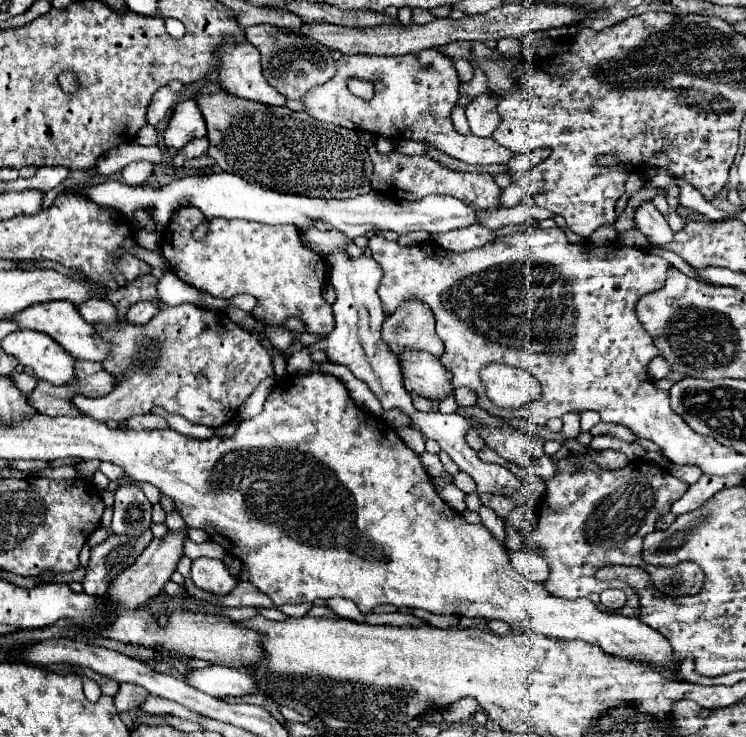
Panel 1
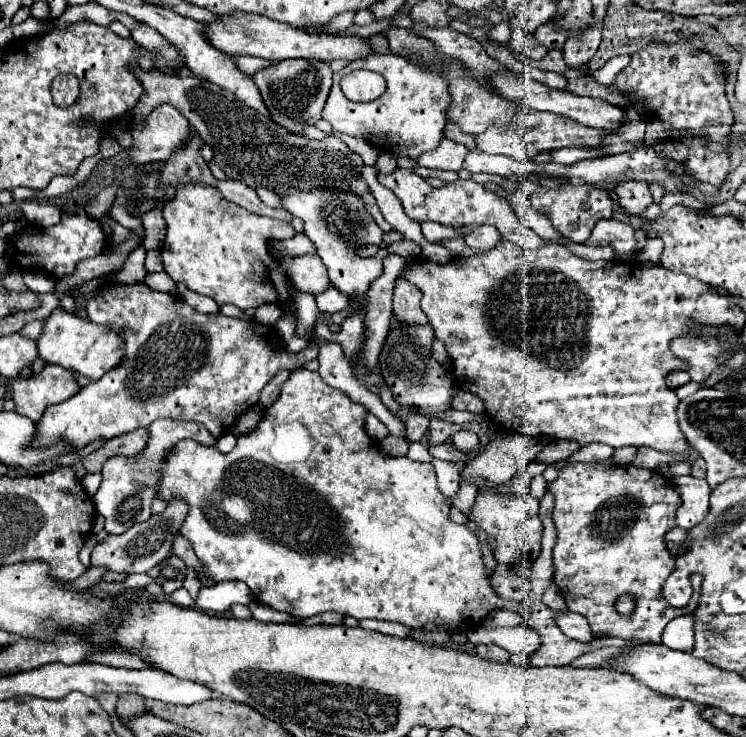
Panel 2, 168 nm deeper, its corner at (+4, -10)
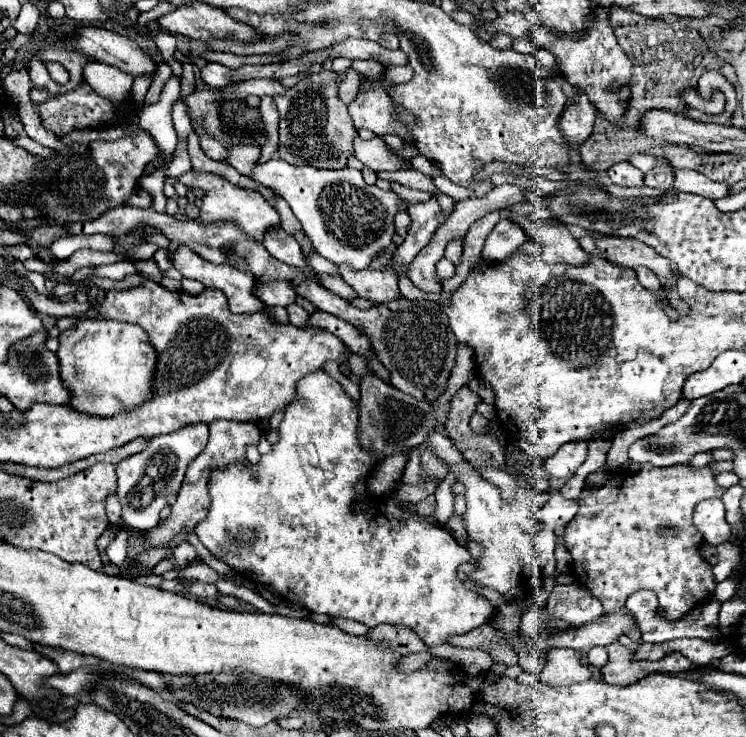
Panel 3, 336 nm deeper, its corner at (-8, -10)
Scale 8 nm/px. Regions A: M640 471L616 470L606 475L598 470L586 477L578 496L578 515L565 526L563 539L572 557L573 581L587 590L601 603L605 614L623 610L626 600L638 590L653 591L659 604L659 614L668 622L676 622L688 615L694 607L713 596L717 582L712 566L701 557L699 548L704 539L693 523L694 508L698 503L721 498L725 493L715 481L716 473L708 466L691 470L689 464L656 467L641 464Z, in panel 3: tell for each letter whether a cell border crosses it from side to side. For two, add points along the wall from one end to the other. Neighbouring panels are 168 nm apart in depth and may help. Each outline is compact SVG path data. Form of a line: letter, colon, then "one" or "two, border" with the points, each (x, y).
A: one

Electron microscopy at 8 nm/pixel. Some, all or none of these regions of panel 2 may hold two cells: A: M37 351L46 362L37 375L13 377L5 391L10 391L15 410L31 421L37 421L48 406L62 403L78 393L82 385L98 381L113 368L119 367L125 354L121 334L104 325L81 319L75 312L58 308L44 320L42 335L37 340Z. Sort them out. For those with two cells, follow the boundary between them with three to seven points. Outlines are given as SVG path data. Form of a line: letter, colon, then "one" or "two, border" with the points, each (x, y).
A: two, border (46, 363), (60, 364), (67, 370), (70, 370), (81, 385)

